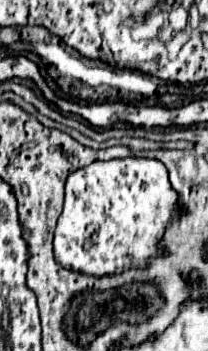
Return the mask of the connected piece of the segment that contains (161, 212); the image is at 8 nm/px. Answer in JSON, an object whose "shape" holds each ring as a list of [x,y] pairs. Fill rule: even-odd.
{"shape":[[[127,157],[91,163],[89,167],[71,173],[67,179],[65,207],[55,229],[55,257],[59,259],[59,263],[67,263],[67,267],[73,267],[75,271],[85,271],[89,275],[114,275],[129,267],[147,265],[149,259],[159,253],[157,245],[163,233],[163,225],[167,225],[171,215],[175,215],[177,211],[175,199],[177,195],[175,191],[171,191],[167,169],[159,161]]]}

